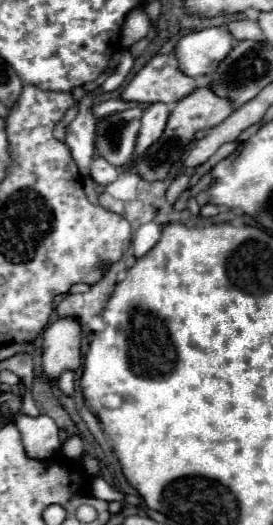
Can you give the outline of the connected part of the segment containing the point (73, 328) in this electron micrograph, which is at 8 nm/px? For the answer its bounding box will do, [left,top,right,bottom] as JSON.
[43,316,81,378]

